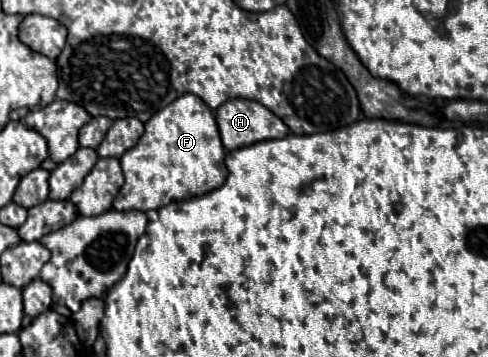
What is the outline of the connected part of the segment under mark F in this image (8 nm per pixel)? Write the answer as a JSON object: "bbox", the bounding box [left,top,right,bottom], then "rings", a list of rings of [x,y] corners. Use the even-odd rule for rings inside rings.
{"bbox":[113,94,227,210],"rings":[[[183,94],[181,98],[159,110],[145,124],[145,132],[139,138],[139,142],[121,156],[121,166],[125,174],[125,184],[113,200],[115,210],[157,210],[169,202],[203,196],[219,188],[227,178],[227,170],[223,172],[223,144],[211,108],[205,106],[205,102],[195,94]]]}

